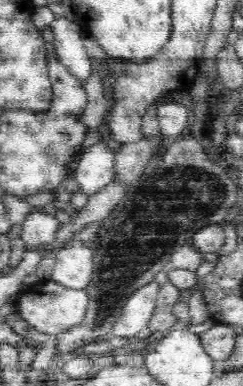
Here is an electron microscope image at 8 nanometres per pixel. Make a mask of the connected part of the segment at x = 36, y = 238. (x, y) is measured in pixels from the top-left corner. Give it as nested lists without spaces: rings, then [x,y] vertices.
[[[38,208],[28,213],[23,222],[20,237],[28,250],[47,248],[61,225],[56,216]]]

